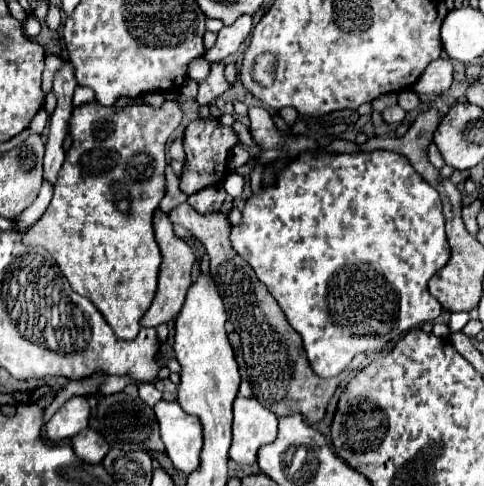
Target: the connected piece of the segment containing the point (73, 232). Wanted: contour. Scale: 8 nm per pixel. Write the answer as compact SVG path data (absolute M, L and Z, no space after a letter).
M166 101L164 107L160 109L152 109L148 105L134 105L134 107L126 107L126 109L120 109L120 111L114 111L112 107L102 107L102 105L82 105L82 107L74 107L74 113L72 113L72 127L70 127L70 135L72 135L72 147L70 151L66 153L66 161L58 173L58 179L56 179L56 185L54 185L54 197L46 209L46 213L30 227L22 233L22 243L24 245L42 245L58 263L60 271L64 273L64 277L68 279L70 287L80 293L82 297L88 297L96 309L104 315L104 319L108 321L108 325L112 327L112 331L116 333L116 337L120 339L134 339L140 331L140 319L142 315L148 311L152 299L154 299L154 293L156 293L156 279L158 279L158 267L162 263L162 257L160 257L160 249L154 241L154 229L152 229L152 215L154 215L154 209L160 205L162 197L164 197L164 167L166 167L166 143L168 139L174 135L176 127L180 125L180 119L182 119L182 111L178 101Z

